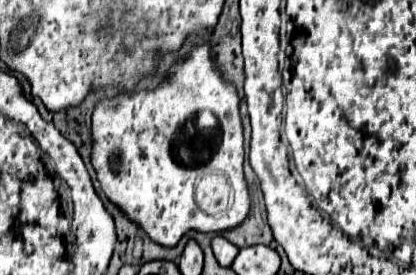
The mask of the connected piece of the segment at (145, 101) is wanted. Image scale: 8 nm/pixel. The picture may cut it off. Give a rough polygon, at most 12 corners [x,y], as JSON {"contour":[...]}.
{"contour":[[210,44],[93,111],[105,195],[153,241],[243,223]]}

